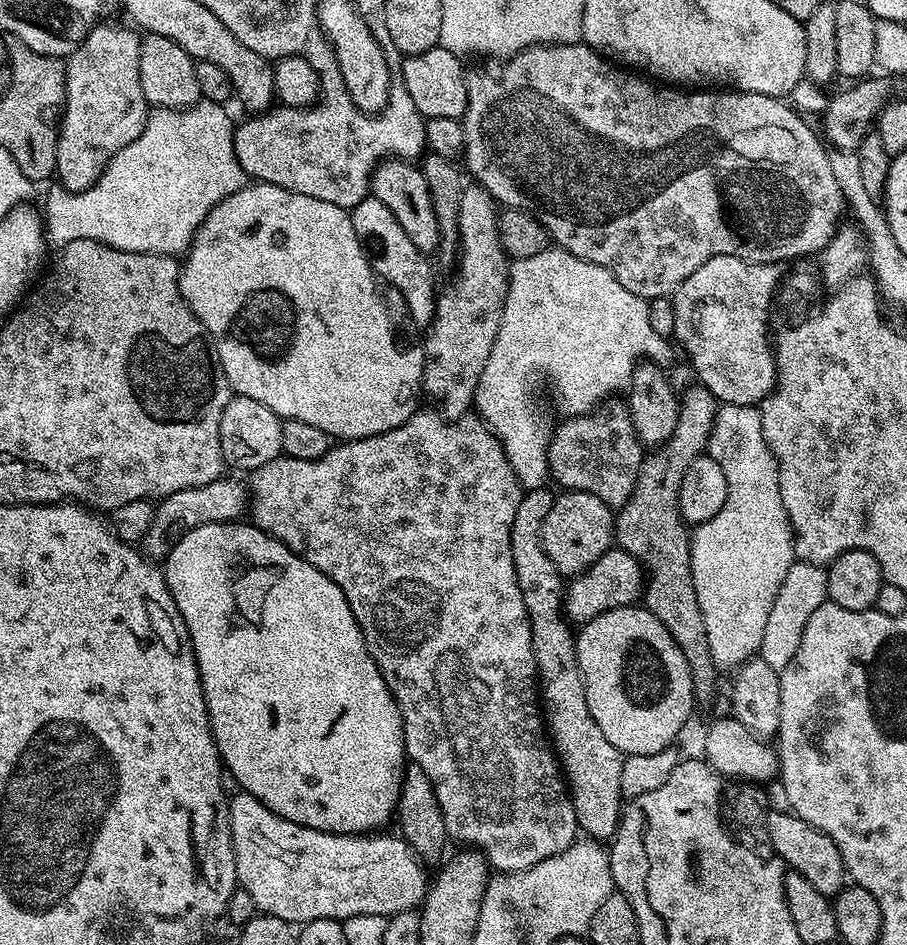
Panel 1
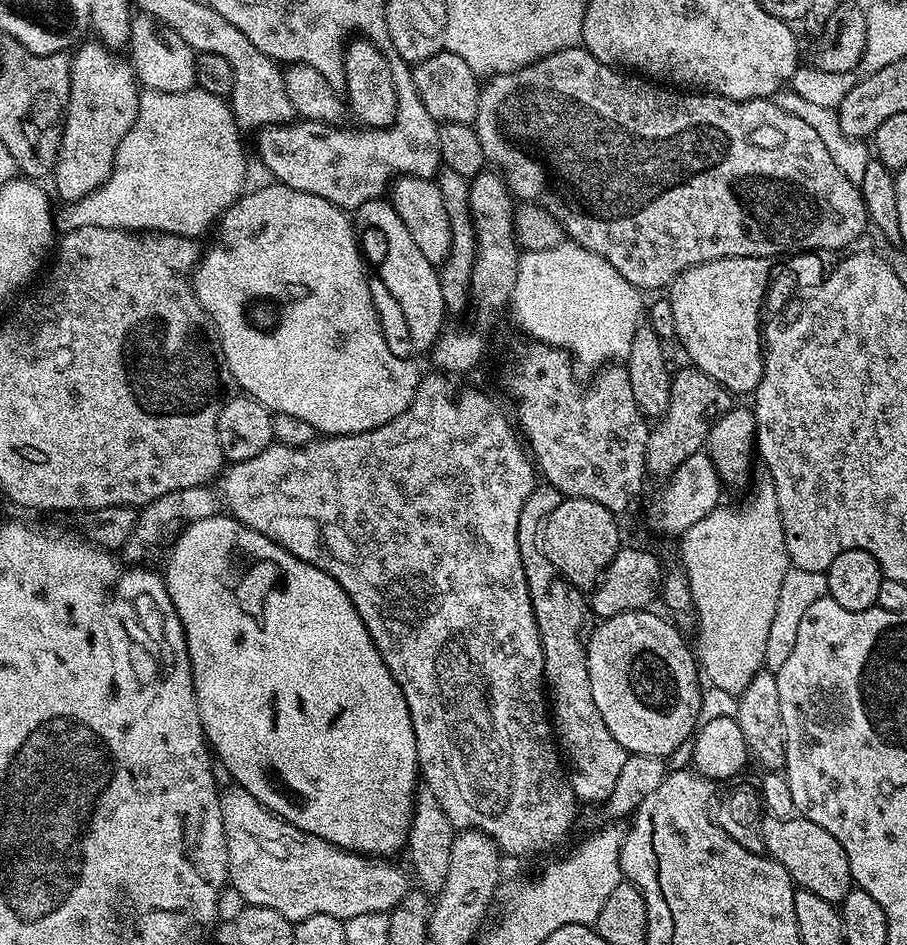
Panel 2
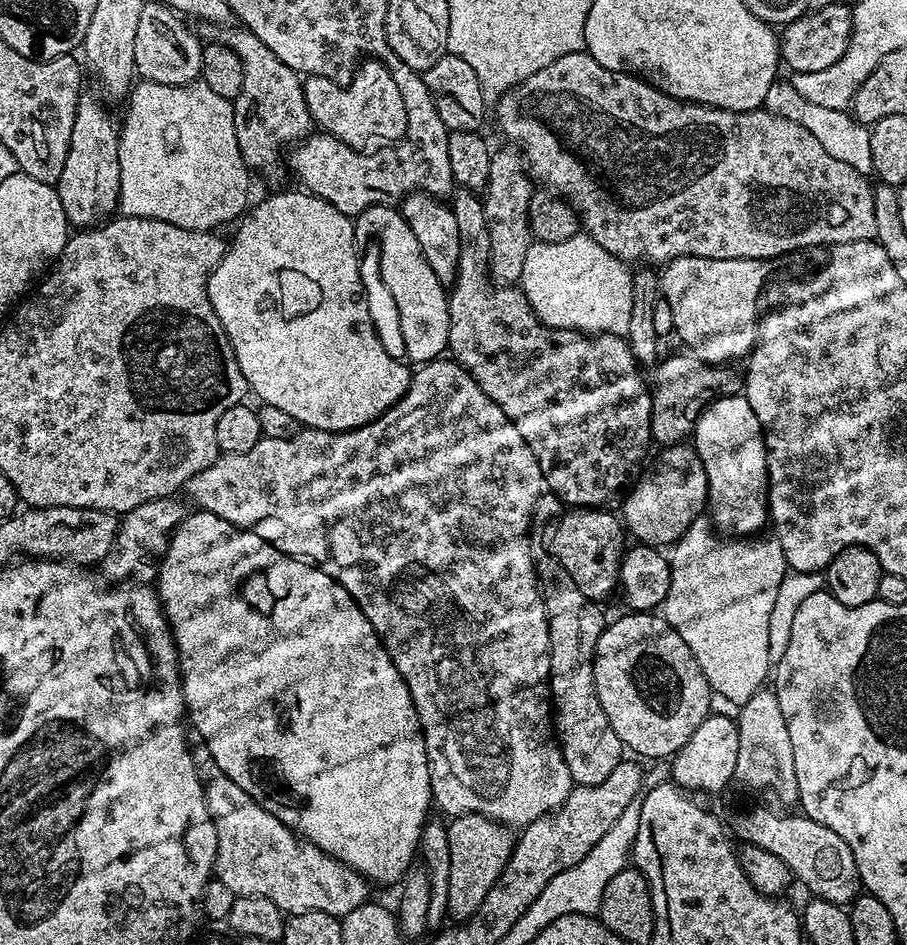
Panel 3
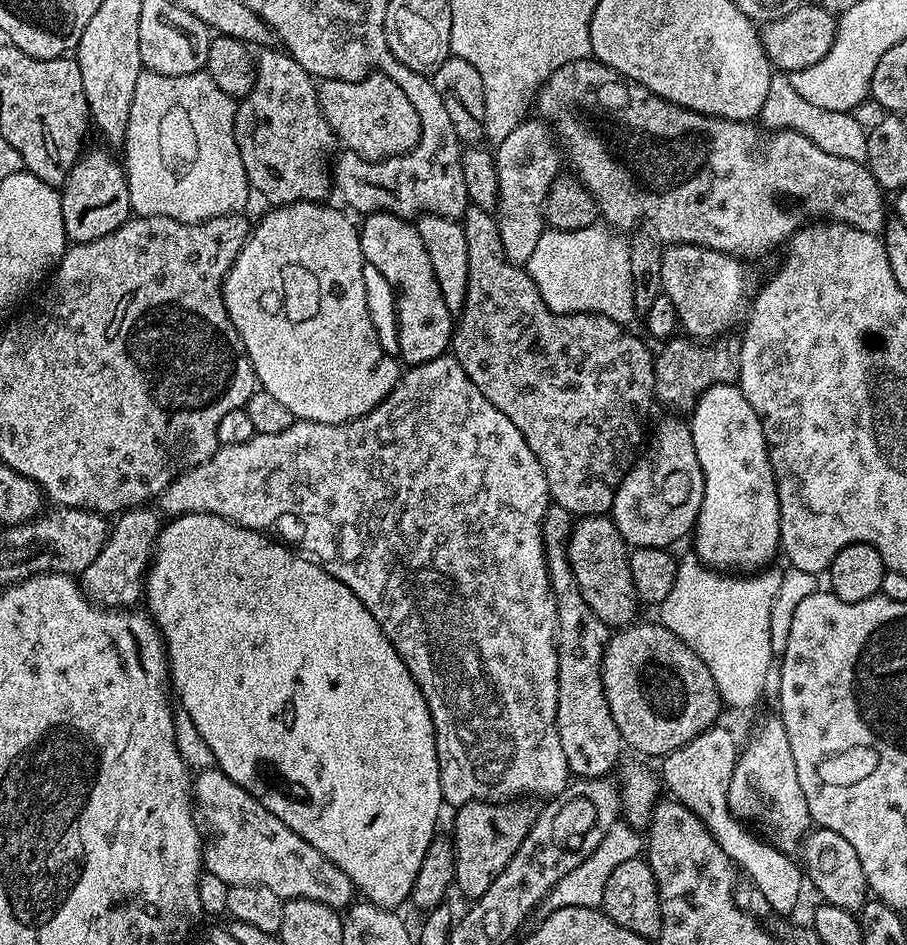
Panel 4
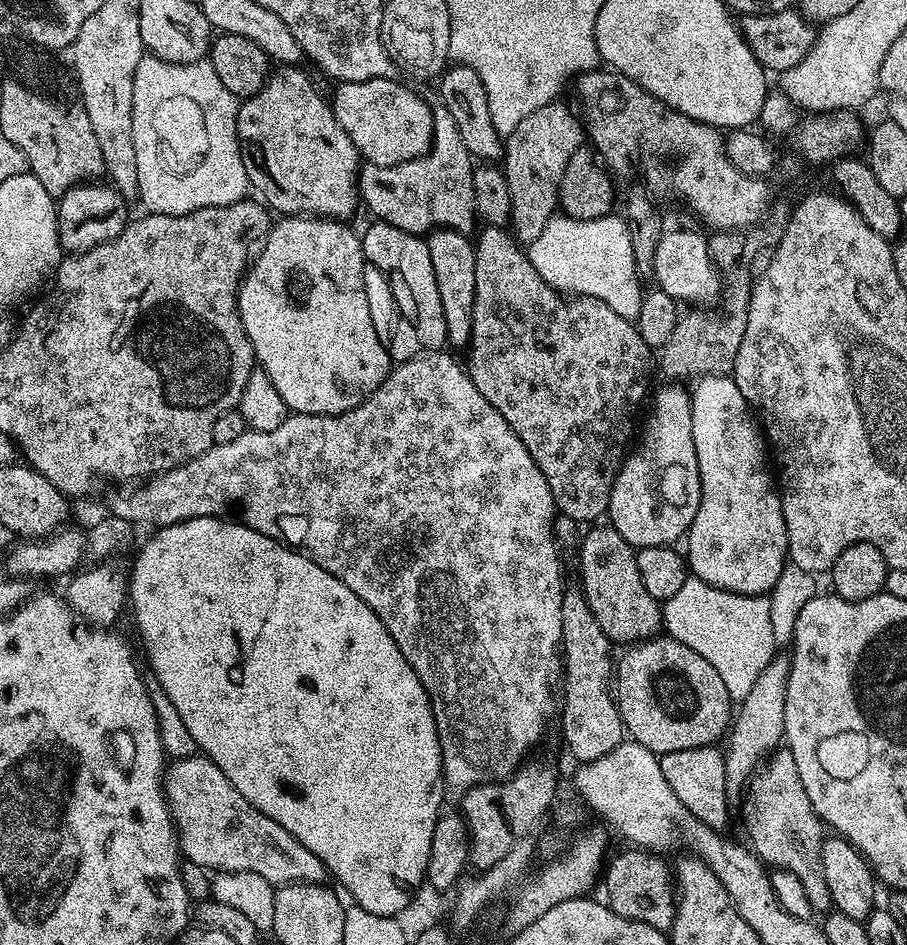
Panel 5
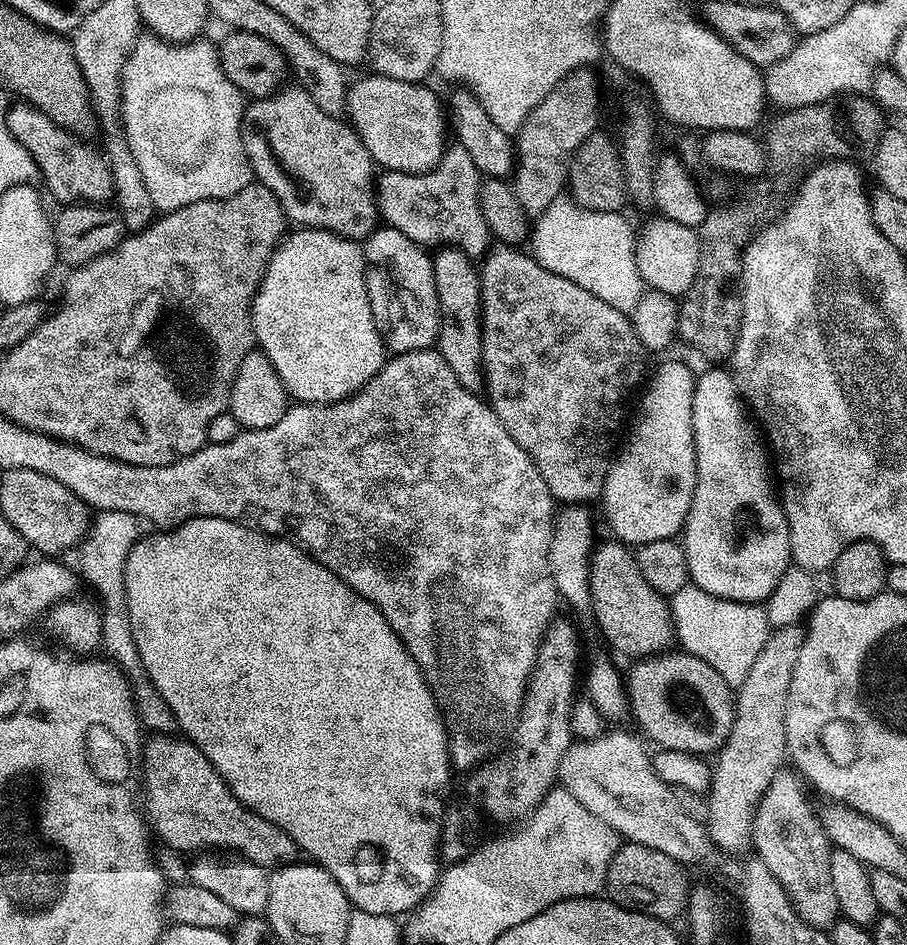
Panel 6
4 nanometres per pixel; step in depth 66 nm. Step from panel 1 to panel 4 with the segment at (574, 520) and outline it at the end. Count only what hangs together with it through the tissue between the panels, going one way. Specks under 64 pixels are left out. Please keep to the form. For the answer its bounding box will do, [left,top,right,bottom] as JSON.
[566,515,638,629]

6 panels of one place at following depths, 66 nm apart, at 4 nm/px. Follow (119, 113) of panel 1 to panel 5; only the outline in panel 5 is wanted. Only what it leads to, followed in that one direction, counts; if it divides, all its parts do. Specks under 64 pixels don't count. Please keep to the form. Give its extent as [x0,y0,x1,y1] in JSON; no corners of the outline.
[56,182,130,254]

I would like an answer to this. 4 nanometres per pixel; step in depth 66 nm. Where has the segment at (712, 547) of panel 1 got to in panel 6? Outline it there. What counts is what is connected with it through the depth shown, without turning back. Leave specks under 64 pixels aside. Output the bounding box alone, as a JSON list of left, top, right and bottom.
[670,582,770,686]

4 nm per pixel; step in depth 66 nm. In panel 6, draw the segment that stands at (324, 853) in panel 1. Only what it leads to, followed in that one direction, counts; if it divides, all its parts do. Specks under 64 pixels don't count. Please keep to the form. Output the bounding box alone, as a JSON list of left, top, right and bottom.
[142,734,298,870]

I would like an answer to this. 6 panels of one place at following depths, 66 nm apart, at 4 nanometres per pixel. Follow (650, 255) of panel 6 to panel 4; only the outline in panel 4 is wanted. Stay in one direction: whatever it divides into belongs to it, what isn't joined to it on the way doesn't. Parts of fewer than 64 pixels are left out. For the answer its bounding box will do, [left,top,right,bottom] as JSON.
[662,244,750,342]

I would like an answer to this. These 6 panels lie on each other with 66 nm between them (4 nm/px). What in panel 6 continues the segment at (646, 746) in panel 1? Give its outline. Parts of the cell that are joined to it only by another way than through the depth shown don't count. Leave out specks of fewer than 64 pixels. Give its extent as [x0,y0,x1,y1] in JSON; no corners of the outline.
[626,650,736,754]

